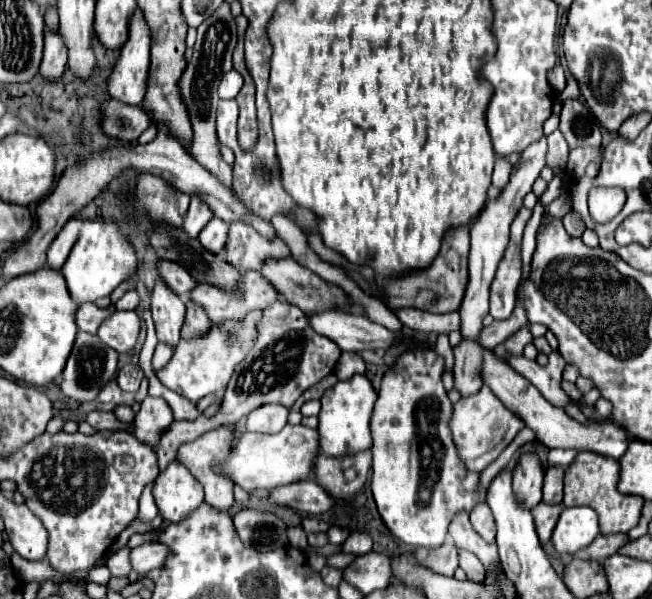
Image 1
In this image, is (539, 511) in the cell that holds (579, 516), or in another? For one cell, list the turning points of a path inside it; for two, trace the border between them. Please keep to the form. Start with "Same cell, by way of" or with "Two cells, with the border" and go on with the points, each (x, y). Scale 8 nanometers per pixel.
Two cells, with the border (550, 541), (553, 531), (557, 526), (557, 521), (560, 519), (561, 513), (566, 508)

